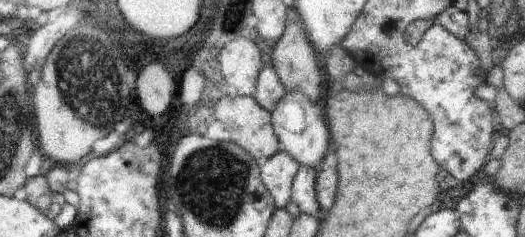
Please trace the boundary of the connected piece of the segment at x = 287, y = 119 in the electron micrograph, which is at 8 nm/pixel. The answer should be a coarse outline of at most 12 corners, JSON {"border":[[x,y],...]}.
{"border":[[302,91],[271,112],[280,148],[319,169],[330,151],[325,116]]}

